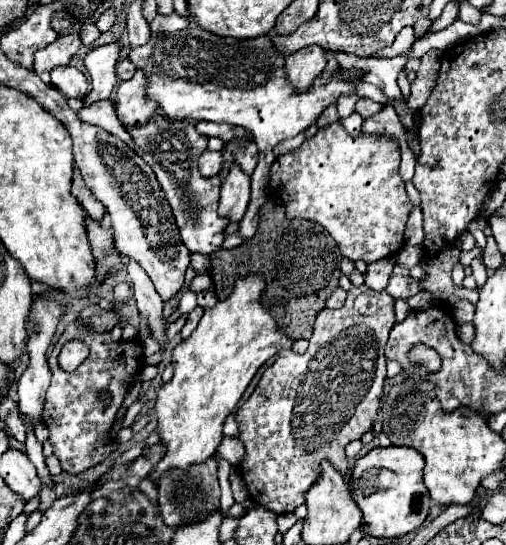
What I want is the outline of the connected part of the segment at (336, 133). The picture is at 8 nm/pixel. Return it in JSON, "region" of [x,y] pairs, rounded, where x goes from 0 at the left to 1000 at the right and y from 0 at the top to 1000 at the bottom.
{"region":[[[662,226],[646,237],[630,237],[626,248],[599,259],[595,270],[543,292],[543,299],[536,303],[532,354],[536,361],[547,361],[563,372],[571,402],[611,402],[630,409],[666,442],[674,464],[686,475],[717,475],[725,483],[737,483],[761,472],[777,472],[800,450],[796,424],[816,372],[789,321],[789,295],[792,277],[789,262],[777,251],[741,244],[709,244],[706,251],[694,251],[674,226]]]}

